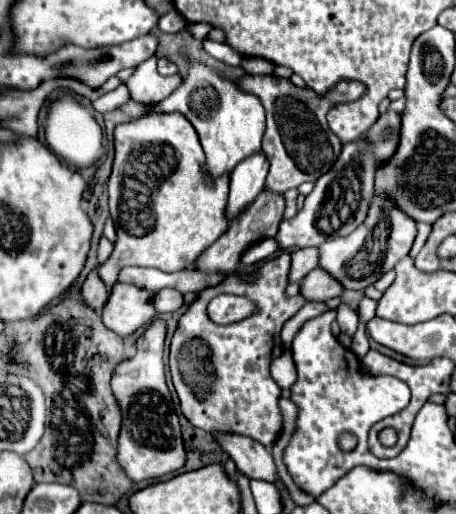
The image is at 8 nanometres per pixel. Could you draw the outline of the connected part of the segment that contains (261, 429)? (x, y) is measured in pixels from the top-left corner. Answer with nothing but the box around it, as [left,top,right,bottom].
[169,251,305,447]

